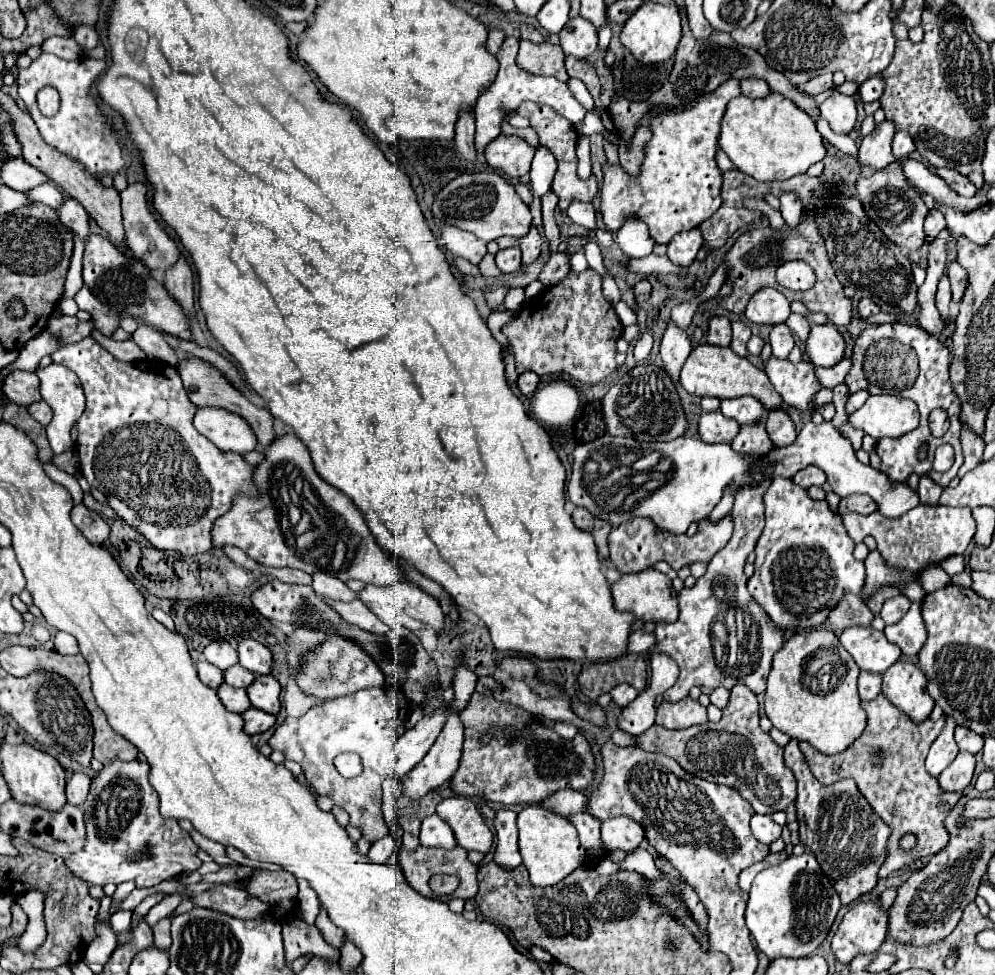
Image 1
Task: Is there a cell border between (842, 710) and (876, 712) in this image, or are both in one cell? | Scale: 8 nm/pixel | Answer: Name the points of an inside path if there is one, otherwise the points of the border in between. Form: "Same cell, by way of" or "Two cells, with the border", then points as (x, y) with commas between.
Two cells, with the border (800, 742), (806, 741), (810, 743), (815, 749), (818, 749), (825, 755), (842, 753), (865, 730), (866, 711), (863, 709), (862, 701)

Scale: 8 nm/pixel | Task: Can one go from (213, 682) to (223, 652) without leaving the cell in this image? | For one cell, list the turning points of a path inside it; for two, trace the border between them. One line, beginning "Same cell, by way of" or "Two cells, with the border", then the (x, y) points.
Two cells, with the border (202, 657), (224, 672)

